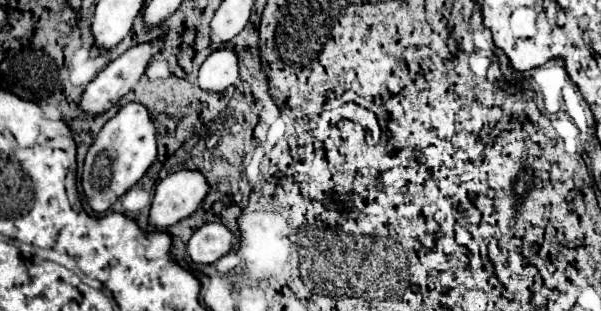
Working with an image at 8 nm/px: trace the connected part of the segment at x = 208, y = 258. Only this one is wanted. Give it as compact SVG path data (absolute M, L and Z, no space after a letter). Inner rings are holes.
M203 224L189 240L187 254L195 264L213 264L231 250L233 234L223 224Z

